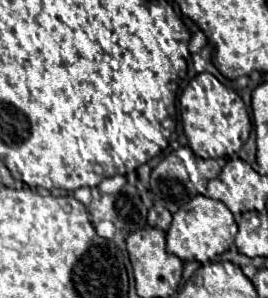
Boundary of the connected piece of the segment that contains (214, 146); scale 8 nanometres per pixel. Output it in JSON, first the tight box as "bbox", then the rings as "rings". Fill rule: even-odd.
{"bbox":[180,73,252,159],"rings":[[[200,73],[190,81],[180,97],[180,113],[188,145],[202,159],[206,159],[206,153],[212,159],[236,153],[248,141],[252,130],[250,115],[240,95],[234,89],[224,87],[210,73]]]}

